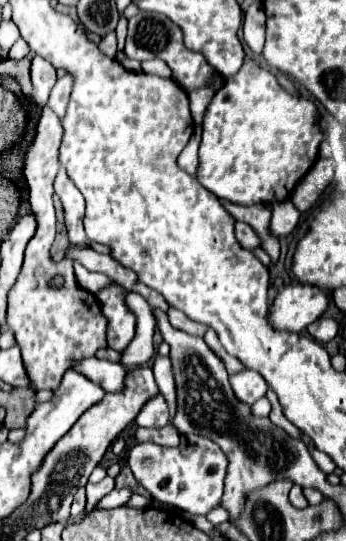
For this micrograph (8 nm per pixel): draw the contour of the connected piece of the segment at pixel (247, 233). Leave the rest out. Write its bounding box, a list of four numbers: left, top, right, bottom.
[236,222,260,250]

